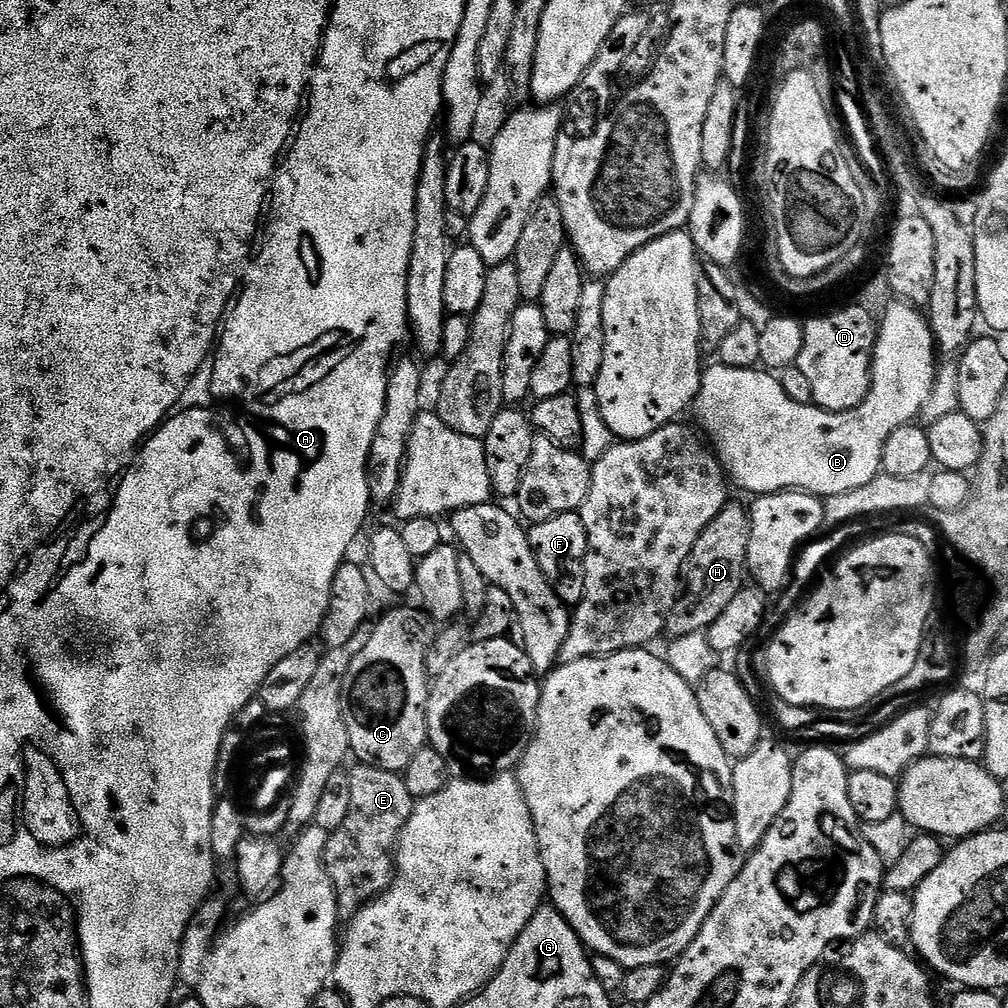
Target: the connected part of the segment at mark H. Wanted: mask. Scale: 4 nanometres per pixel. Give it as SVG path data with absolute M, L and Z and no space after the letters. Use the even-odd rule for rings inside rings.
M729 502L702 530L694 542L692 557L682 573L682 591L668 615L666 632L672 638L692 638L703 633L730 606L734 594L746 584L746 561L750 546L750 518L745 505Z

